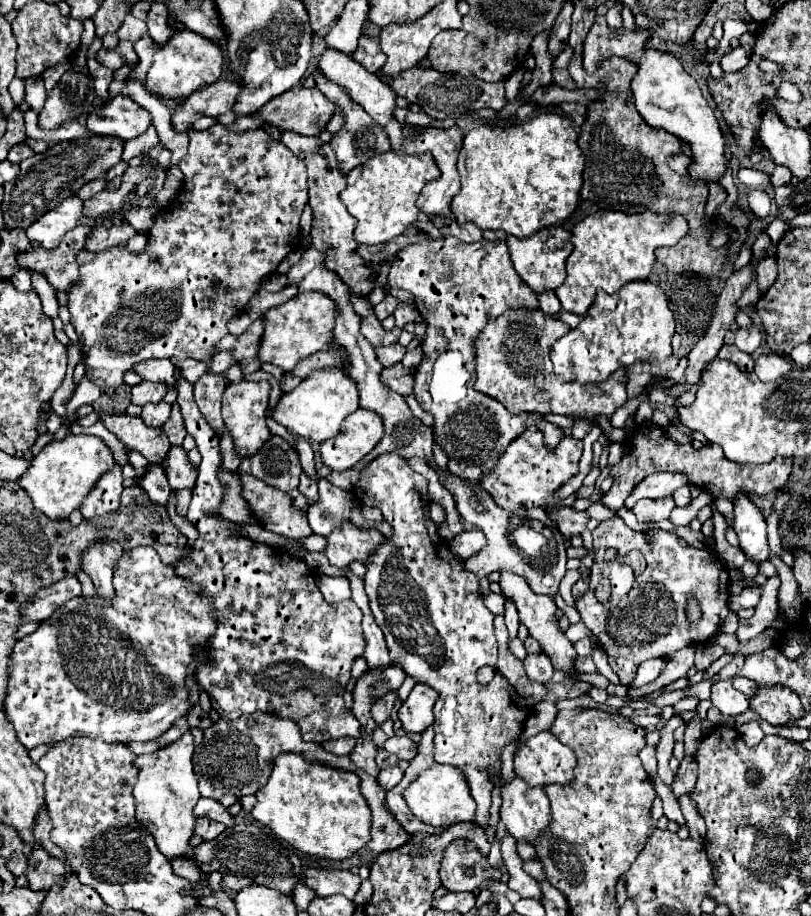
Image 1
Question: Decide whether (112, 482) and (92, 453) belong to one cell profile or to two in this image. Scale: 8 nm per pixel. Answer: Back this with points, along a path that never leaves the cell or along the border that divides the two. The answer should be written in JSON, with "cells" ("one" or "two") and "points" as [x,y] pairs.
{"cells":"two","points":[[80,509],[82,500],[86,499],[94,484],[115,463]]}

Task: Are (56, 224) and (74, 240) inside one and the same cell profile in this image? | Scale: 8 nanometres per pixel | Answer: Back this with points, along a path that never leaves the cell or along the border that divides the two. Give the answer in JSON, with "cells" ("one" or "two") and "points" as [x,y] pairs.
{"cells":"two","points":[[33,249],[52,249],[58,247],[60,245],[60,242],[63,241],[63,237],[70,230],[73,230],[77,226]]}

